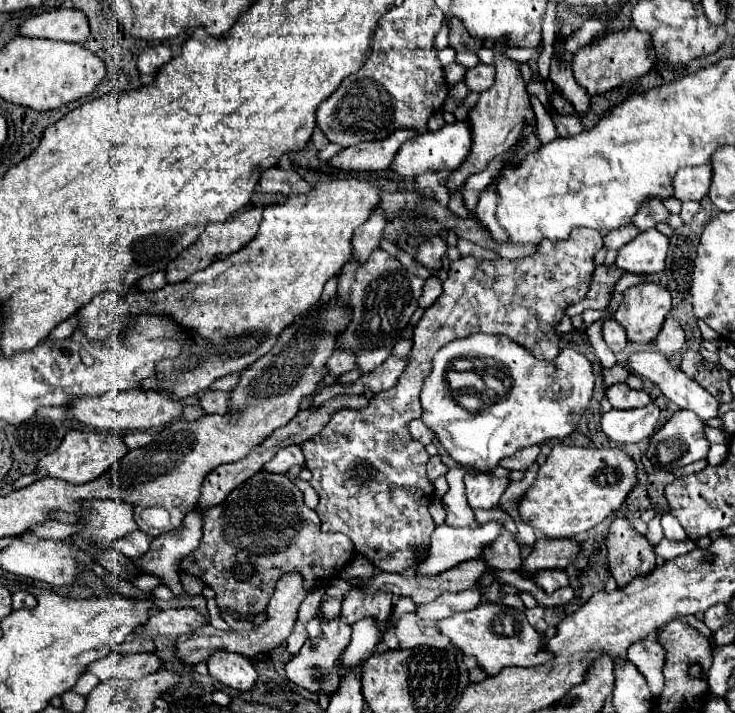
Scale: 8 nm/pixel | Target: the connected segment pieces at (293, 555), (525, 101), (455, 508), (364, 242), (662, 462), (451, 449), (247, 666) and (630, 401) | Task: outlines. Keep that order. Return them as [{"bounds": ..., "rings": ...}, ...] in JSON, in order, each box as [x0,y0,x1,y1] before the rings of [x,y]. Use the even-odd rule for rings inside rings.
[{"bounds":[183,472,353,614],"rings":[[[257,472],[253,478],[245,480],[241,486],[237,486],[221,506],[215,506],[203,514],[203,538],[199,544],[199,550],[183,562],[183,570],[191,572],[207,582],[209,588],[215,592],[217,606],[221,610],[233,610],[237,614],[259,614],[265,610],[271,590],[275,584],[275,578],[279,578],[281,572],[287,570],[299,570],[305,576],[305,590],[313,589],[313,578],[315,576],[335,576],[347,560],[351,560],[353,550],[347,542],[347,550],[339,550],[341,544],[321,544],[325,542],[325,534],[321,534],[321,522],[315,510],[307,508],[303,502],[301,490],[281,474],[263,474]],[[299,530],[303,534],[313,534],[319,538],[299,538]]]},{"bounds":[447,46,535,192],"rings":[[[495,46],[495,62],[493,62],[497,68],[495,84],[487,92],[481,92],[479,102],[467,114],[467,124],[471,128],[473,144],[471,144],[471,152],[463,160],[463,164],[449,174],[449,178],[447,178],[449,192],[455,192],[459,186],[463,186],[471,174],[483,172],[495,156],[507,152],[519,140],[521,130],[523,130],[523,122],[535,122],[529,94],[527,94],[525,82],[519,74],[519,62],[505,58],[501,54],[503,50],[507,50],[507,46]]]},{"bounds":[443,468,479,528],"rings":[[[455,468],[445,474],[449,482],[449,492],[443,498],[443,506],[447,510],[447,518],[445,518],[447,526],[455,526],[455,528],[457,526],[479,526],[465,498],[465,484],[463,484],[465,474],[467,474],[465,468]]]},{"bounds":[353,212,387,260],"rings":[[[371,212],[367,222],[361,224],[355,230],[355,236],[353,236],[353,254],[357,258],[367,260],[367,256],[379,246],[379,238],[381,238],[381,232],[383,232],[385,224],[387,224],[387,218],[383,214]]]},{"bounds":[647,410,709,468],"rings":[[[679,410],[677,414],[671,416],[671,420],[667,420],[651,436],[649,448],[647,448],[647,458],[651,460],[651,464],[655,468],[681,468],[691,462],[697,462],[697,460],[705,458],[707,450],[709,450],[709,442],[705,440],[703,430],[705,430],[703,420],[695,418],[695,414],[691,414],[689,410]]]},{"bounds":[421,334,595,472],"rings":[[[473,334],[471,338],[459,338],[455,342],[449,342],[439,350],[433,358],[433,370],[429,378],[423,382],[421,390],[421,404],[423,404],[423,416],[421,420],[431,426],[431,430],[437,432],[439,442],[445,446],[445,450],[461,464],[477,466],[477,472],[489,472],[495,466],[499,466],[499,460],[515,454],[517,450],[533,444],[541,444],[551,438],[565,438],[569,436],[581,418],[581,414],[587,410],[591,394],[595,386],[595,376],[591,372],[591,364],[583,354],[577,354],[571,348],[565,348],[559,352],[559,356],[553,362],[543,362],[531,356],[531,352],[509,338],[503,336],[491,336],[491,334]],[[449,370],[471,370],[479,374],[483,380],[483,386],[475,390],[475,396],[481,400],[479,410],[465,410],[461,406],[459,394],[453,392],[447,382]]]},{"bounds":[207,652,259,690],"rings":[[[233,652],[211,654],[207,660],[207,666],[209,666],[209,674],[215,680],[237,690],[249,690],[259,678],[249,658],[243,658],[241,654],[233,654]]]},{"bounds":[605,384,651,410],"rings":[[[615,384],[615,386],[607,388],[605,394],[607,394],[607,400],[611,402],[611,406],[619,408],[619,410],[641,408],[651,402],[649,394],[645,394],[643,390],[631,390],[627,384]]]}]

